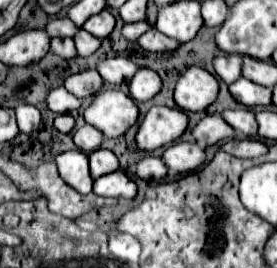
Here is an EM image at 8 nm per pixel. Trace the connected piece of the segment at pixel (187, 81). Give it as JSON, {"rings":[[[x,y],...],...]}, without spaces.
{"rings":[[[188,67],[186,73],[180,75],[174,89],[174,101],[184,111],[204,111],[210,103],[214,103],[216,95],[216,77],[200,67]]]}

